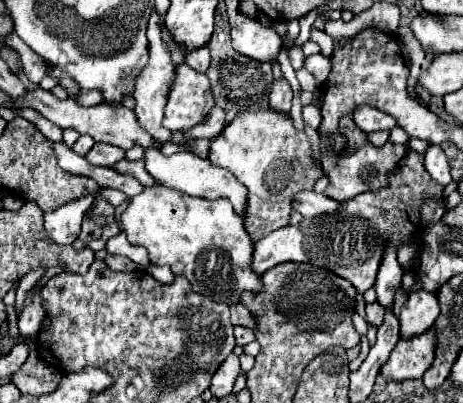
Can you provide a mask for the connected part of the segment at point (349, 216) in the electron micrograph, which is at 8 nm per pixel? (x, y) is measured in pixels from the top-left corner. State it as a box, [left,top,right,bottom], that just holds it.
[252,150,444,292]

